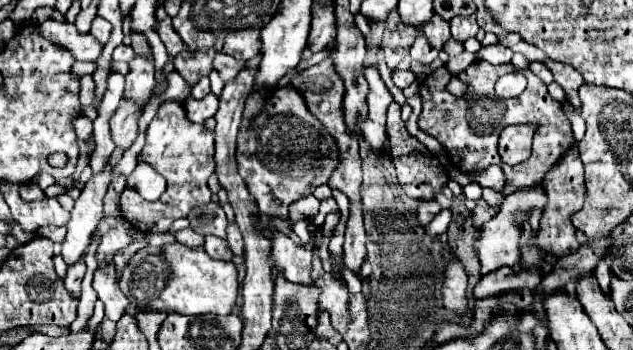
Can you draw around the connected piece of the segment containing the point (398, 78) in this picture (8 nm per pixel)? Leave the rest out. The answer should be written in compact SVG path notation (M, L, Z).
M395 70L395 72L393 72L393 84L395 84L397 88L401 88L401 90L407 88L413 80L415 80L415 74L409 72L409 70L407 70L407 72L403 72L403 70Z

